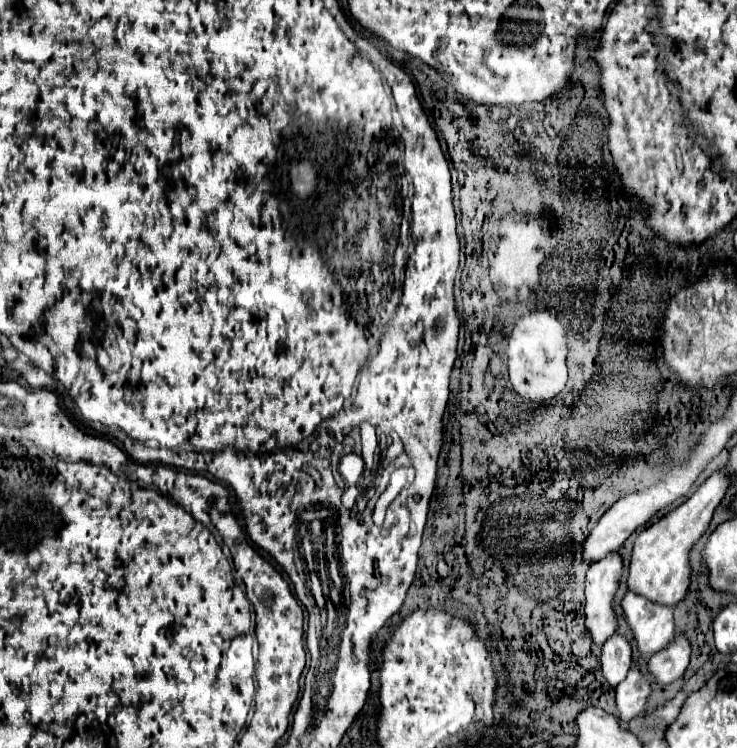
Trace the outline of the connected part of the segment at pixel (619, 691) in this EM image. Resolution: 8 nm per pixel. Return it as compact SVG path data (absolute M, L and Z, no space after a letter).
M632 666L628 676L616 686L616 704L618 704L618 720L628 722L646 710L646 702L652 694L652 684L648 678L640 676L638 666Z

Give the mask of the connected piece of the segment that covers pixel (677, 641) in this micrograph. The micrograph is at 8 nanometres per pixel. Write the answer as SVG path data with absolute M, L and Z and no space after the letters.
M674 634L674 642L662 648L648 660L648 670L660 684L670 684L682 678L690 662L690 642L684 634Z

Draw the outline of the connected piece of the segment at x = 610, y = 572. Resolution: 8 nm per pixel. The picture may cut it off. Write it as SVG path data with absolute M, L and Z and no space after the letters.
M610 552L608 558L602 558L594 564L590 564L588 568L588 574L586 574L586 628L592 636L592 640L596 644L604 644L618 628L618 616L612 608L612 602L614 602L614 596L616 596L616 590L618 590L618 582L622 578L622 572L624 572L624 562L622 562L622 556L618 552Z

